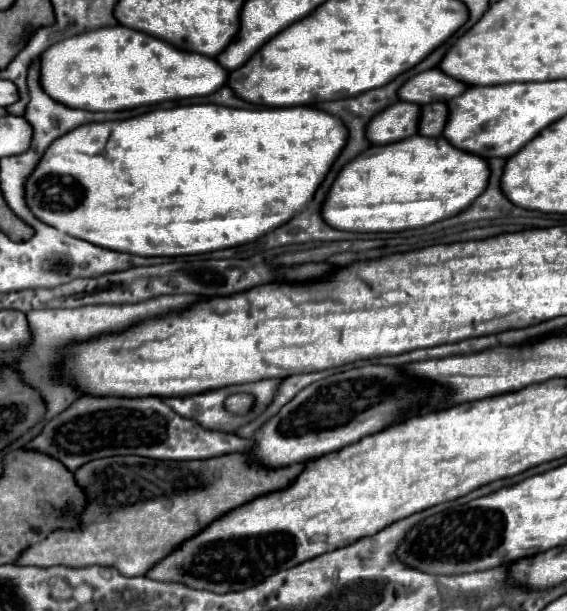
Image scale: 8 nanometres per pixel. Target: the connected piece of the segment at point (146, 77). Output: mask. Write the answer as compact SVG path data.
M110 26L110 28L96 28L94 32L84 32L82 36L72 36L70 40L62 40L62 44L52 44L48 48L46 54L40 56L40 84L42 84L42 90L56 102L64 104L64 106L72 106L72 108L82 108L82 110L90 110L90 112L116 112L116 110L128 110L128 108L138 108L138 106L150 106L150 104L158 104L158 102L164 102L164 100L180 100L180 98L192 98L192 96L208 96L212 92L216 92L218 88L222 88L228 80L228 72L214 60L214 58L208 58L208 56L202 56L202 54L196 54L196 52L184 52L184 50L178 50L176 46L160 40L160 38L154 38L154 36L148 36L144 32L138 32L138 30L130 30L126 26Z

